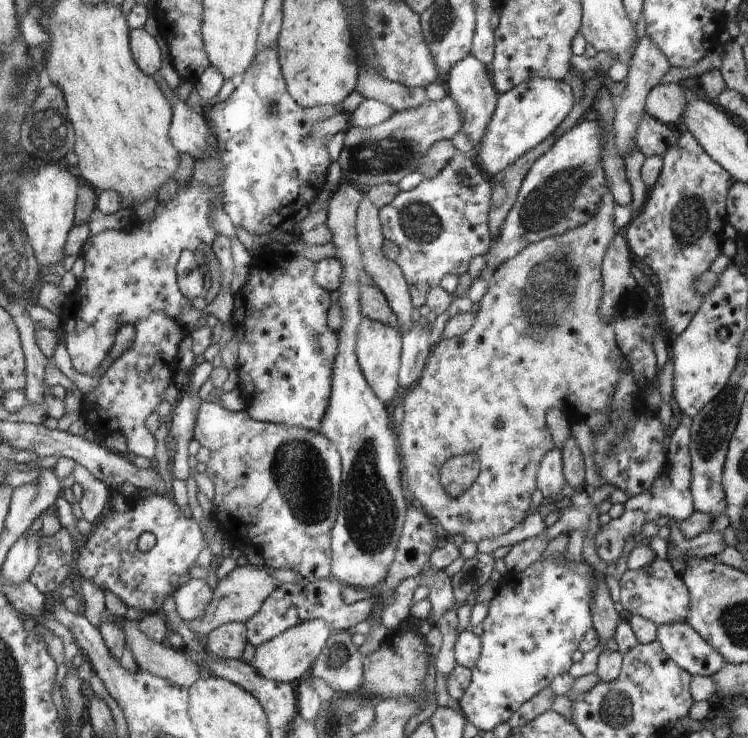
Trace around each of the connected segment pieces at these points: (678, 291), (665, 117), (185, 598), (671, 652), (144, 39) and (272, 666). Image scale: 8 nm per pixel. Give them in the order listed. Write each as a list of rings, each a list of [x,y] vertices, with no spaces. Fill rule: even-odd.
[[[690,131],[684,132],[674,146],[668,148],[668,152],[662,157],[662,170],[654,188],[648,192],[648,198],[642,212],[638,213],[625,226],[624,234],[629,250],[636,254],[646,266],[654,271],[657,280],[657,288],[660,292],[659,311],[666,323],[667,333],[670,338],[682,334],[690,324],[698,311],[703,296],[696,292],[696,280],[703,272],[707,272],[714,259],[720,255],[722,234],[718,232],[716,224],[720,228],[724,226],[726,212],[724,208],[728,188],[732,187],[730,175],[705,151],[703,145]]]
[[[678,83],[656,85],[648,92],[645,112],[664,124],[674,124],[685,108],[685,88]]]
[[[191,579],[175,593],[175,602],[180,617],[188,626],[198,620],[214,600],[212,590],[204,579]]]
[[[687,623],[657,626],[657,640],[669,657],[690,674],[714,676],[726,660]]]
[[[146,28],[132,29],[131,39],[134,58],[138,61],[138,66],[150,76],[160,73],[164,58],[162,47],[154,35],[150,34]]]
[[[318,618],[306,620],[275,636],[272,640],[260,644],[256,648],[252,665],[264,678],[274,680],[276,683],[285,682],[292,685],[292,682],[299,682],[310,673],[313,662],[320,656],[324,643],[332,632],[324,620],[318,620]]]

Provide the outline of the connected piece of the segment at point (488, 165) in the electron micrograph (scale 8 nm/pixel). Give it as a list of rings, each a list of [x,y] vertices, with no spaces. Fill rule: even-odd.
[[[530,78],[518,87],[502,93],[498,97],[498,106],[493,119],[486,126],[486,134],[482,136],[478,150],[475,152],[479,164],[491,176],[500,174],[526,152],[538,147],[553,134],[554,130],[568,116],[577,100],[572,95],[569,82],[550,78]]]

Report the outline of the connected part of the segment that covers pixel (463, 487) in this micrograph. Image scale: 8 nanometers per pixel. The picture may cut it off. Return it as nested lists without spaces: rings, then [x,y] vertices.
[[[455,454],[446,458],[445,463],[440,467],[440,480],[446,492],[453,498],[458,498],[472,487],[480,470],[476,454]]]

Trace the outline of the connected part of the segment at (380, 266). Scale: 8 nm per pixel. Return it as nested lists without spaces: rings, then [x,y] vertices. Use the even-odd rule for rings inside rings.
[[[366,199],[362,204],[362,212],[358,214],[358,240],[360,240],[360,246],[366,248],[364,256],[364,266],[366,266],[367,274],[372,278],[373,283],[376,287],[382,291],[382,294],[388,300],[394,316],[398,318],[398,326],[402,334],[410,332],[414,326],[412,323],[412,294],[409,292],[409,283],[405,279],[405,275],[402,269],[395,263],[395,261],[390,260],[389,256],[385,253],[385,240],[387,239],[382,232],[382,221],[381,221],[381,210],[378,208],[377,204],[372,204],[370,200]]]

